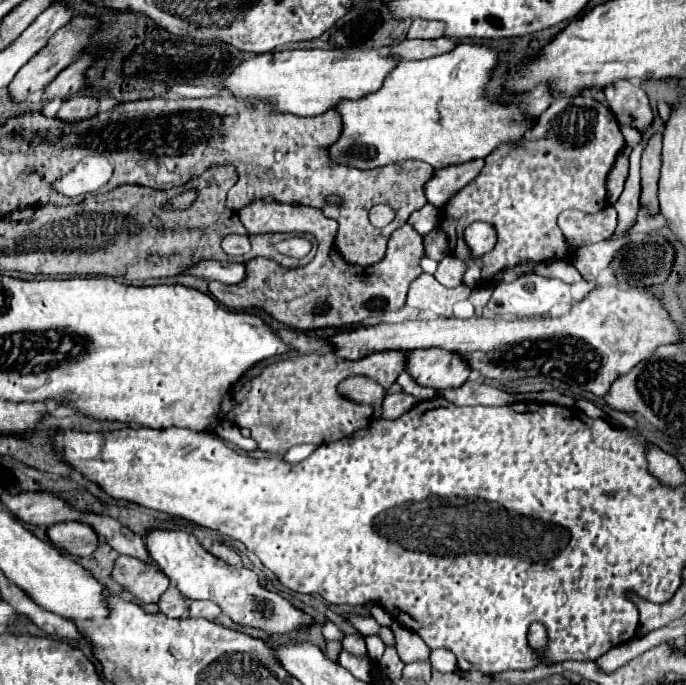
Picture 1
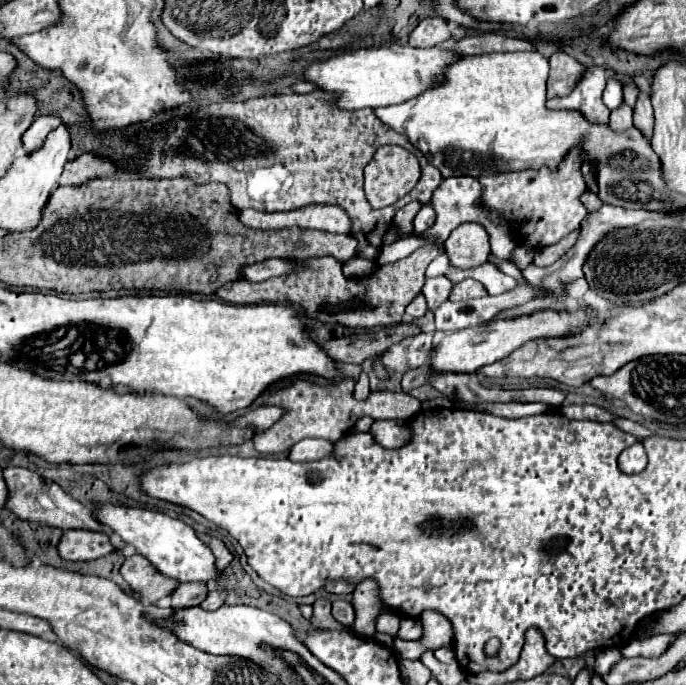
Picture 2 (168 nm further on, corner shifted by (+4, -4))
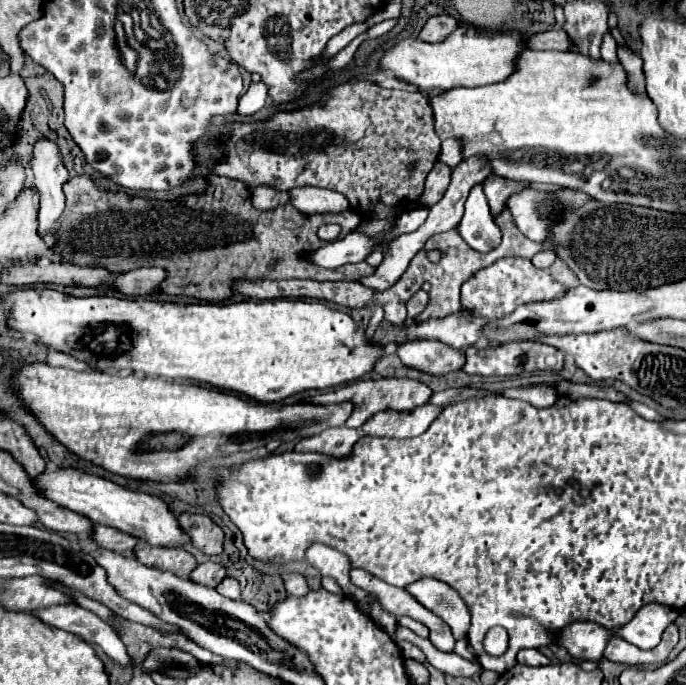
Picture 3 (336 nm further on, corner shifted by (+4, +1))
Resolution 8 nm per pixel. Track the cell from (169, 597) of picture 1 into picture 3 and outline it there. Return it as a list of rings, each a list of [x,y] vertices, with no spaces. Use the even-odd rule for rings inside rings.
[[[205,562],[205,564],[199,564],[191,574],[189,574],[189,580],[201,584],[201,586],[207,586],[207,588],[215,588],[219,584],[219,580],[225,578],[225,568],[217,562]]]

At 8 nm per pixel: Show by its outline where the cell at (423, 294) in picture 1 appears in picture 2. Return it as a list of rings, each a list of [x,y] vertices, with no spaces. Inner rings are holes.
[[[417,295],[409,305],[407,305],[407,311],[405,311],[405,319],[413,321],[413,319],[419,319],[423,317],[427,311],[427,305],[425,305],[425,299],[423,295]]]

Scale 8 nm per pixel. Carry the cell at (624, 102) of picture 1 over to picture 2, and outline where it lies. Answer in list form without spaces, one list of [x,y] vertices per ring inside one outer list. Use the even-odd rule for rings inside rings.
[[[617,79],[607,81],[607,87],[603,91],[603,101],[609,109],[617,109],[623,103],[623,87]]]

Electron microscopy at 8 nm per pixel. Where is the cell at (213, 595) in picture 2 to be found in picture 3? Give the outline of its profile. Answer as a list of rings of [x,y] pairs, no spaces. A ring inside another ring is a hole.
[[[225,576],[225,578],[219,582],[217,592],[219,592],[219,594],[223,594],[223,596],[227,596],[227,598],[237,600],[237,598],[239,598],[239,582],[237,582],[235,578]]]

